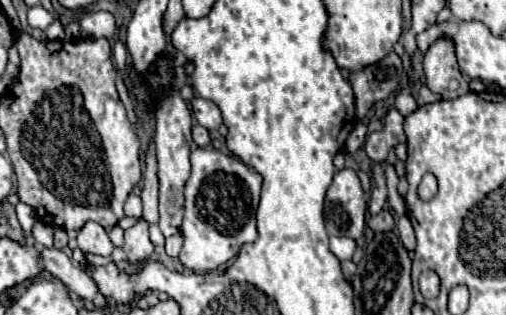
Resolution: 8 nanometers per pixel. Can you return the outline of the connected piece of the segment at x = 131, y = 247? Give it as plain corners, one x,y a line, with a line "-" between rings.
139,219
137,225
125,231
125,245
113,251
113,261
129,261
143,263
153,255
153,243
149,239
149,225

